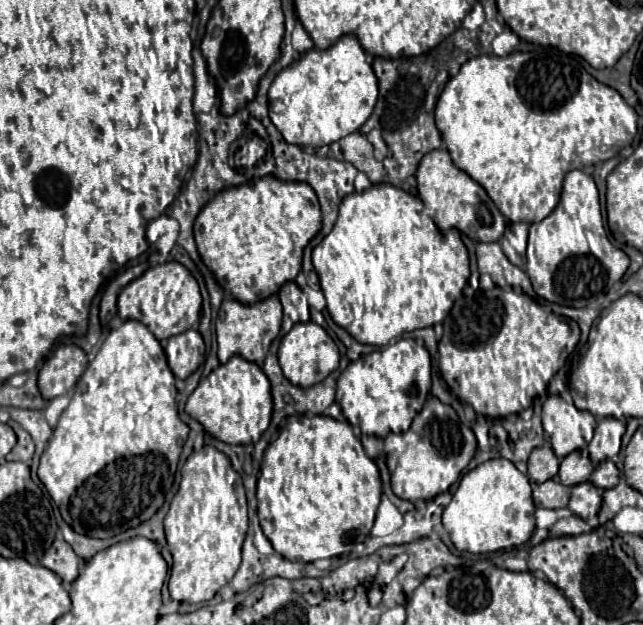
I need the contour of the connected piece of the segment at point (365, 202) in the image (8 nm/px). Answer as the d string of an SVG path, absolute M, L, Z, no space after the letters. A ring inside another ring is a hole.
M390 183L372 185L362 193L346 195L340 203L340 215L334 229L314 249L312 261L334 323L344 327L358 343L378 347L414 329L432 327L444 321L470 276L468 251L460 233L456 229L440 233L436 223L424 215L418 197Z

